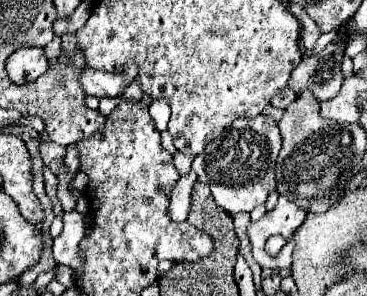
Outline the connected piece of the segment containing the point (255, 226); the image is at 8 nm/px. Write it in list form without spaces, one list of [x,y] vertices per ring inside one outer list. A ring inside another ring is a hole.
[[[280,196],[278,202],[276,202],[276,206],[274,206],[274,210],[266,212],[260,220],[256,220],[256,222],[252,222],[248,226],[252,254],[254,254],[256,262],[262,268],[270,268],[270,270],[290,268],[290,264],[292,264],[292,250],[294,250],[294,234],[292,232],[300,224],[298,218],[300,218],[298,216],[298,206],[294,206],[294,202],[290,202],[288,198]],[[272,234],[284,234],[286,236],[286,242],[288,242],[276,258],[268,256],[266,250],[264,250],[264,242]]]

